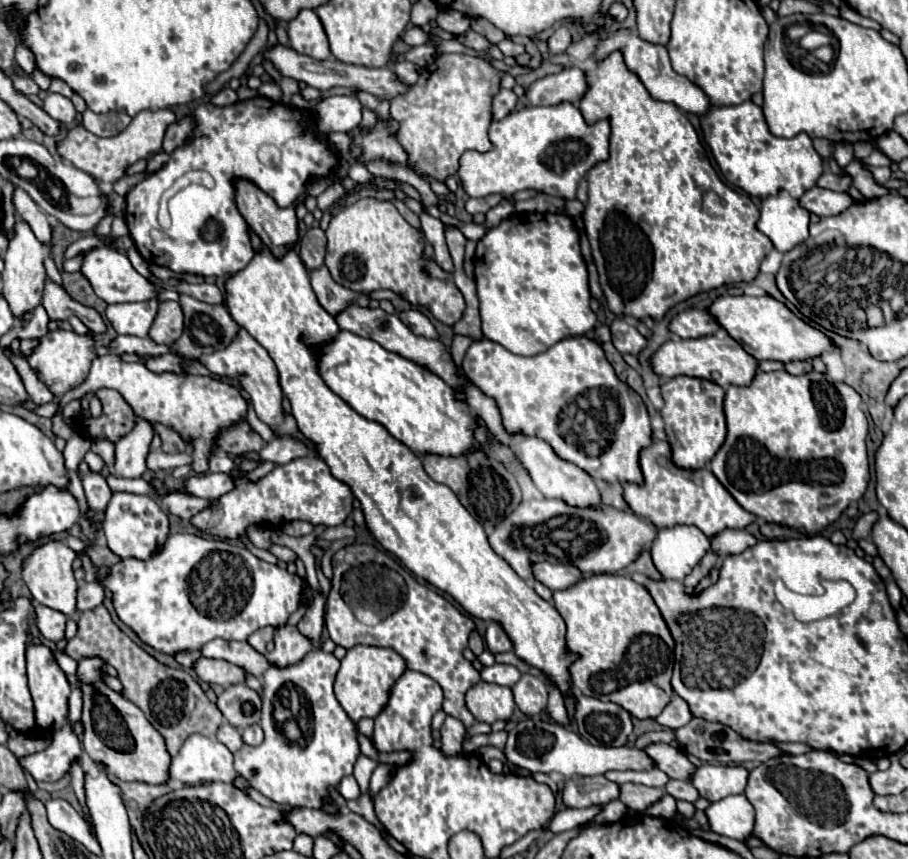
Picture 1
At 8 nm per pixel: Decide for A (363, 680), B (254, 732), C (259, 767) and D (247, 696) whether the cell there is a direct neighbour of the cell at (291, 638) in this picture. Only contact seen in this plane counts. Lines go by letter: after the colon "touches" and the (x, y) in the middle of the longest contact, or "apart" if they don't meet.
A: apart
B: apart
C: touches (292, 664)
D: apart

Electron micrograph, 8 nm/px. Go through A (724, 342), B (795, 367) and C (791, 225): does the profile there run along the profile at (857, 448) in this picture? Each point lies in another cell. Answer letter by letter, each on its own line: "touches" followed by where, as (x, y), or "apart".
A: touches (742, 385)
B: touches (797, 374)
C: apart

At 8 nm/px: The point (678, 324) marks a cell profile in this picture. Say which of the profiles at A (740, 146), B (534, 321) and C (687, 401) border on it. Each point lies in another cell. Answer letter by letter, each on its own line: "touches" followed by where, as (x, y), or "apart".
A: apart
B: apart
C: apart

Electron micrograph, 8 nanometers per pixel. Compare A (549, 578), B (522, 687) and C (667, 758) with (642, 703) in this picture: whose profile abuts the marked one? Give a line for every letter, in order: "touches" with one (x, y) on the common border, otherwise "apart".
A: touches (567, 587)
B: apart
C: apart

